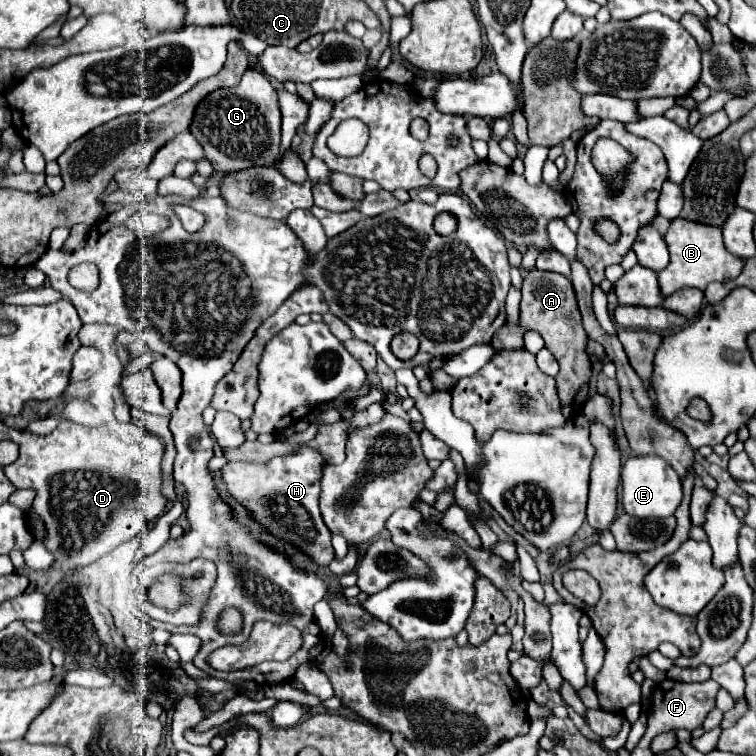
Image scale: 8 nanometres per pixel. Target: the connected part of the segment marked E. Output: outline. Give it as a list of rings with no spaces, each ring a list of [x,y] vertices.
[[[631,456],[621,470],[621,502],[623,510],[637,518],[673,516],[681,504],[681,486],[677,472],[659,456]]]

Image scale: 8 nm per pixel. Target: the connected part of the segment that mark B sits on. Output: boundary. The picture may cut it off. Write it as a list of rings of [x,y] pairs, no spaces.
[[[675,218],[665,232],[665,242],[671,254],[671,262],[667,268],[663,268],[657,274],[663,296],[669,296],[681,288],[705,290],[711,282],[735,280],[741,274],[743,260],[735,258],[725,250],[721,240],[721,230],[715,226],[705,226],[705,224],[695,224],[691,220]]]

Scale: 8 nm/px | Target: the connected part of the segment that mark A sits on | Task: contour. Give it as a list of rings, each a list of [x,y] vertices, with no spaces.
[[[531,270],[523,278],[523,300],[520,302],[520,324],[514,325],[505,323],[493,336],[491,345],[497,349],[517,349],[523,346],[523,332],[525,330],[537,330],[549,352],[555,356],[559,362],[559,374],[555,376],[557,380],[557,390],[559,398],[563,404],[573,404],[575,396],[581,388],[581,384],[587,384],[591,380],[591,360],[587,354],[587,342],[589,336],[583,328],[577,300],[573,286],[569,278],[553,272],[541,272],[541,270]]]

